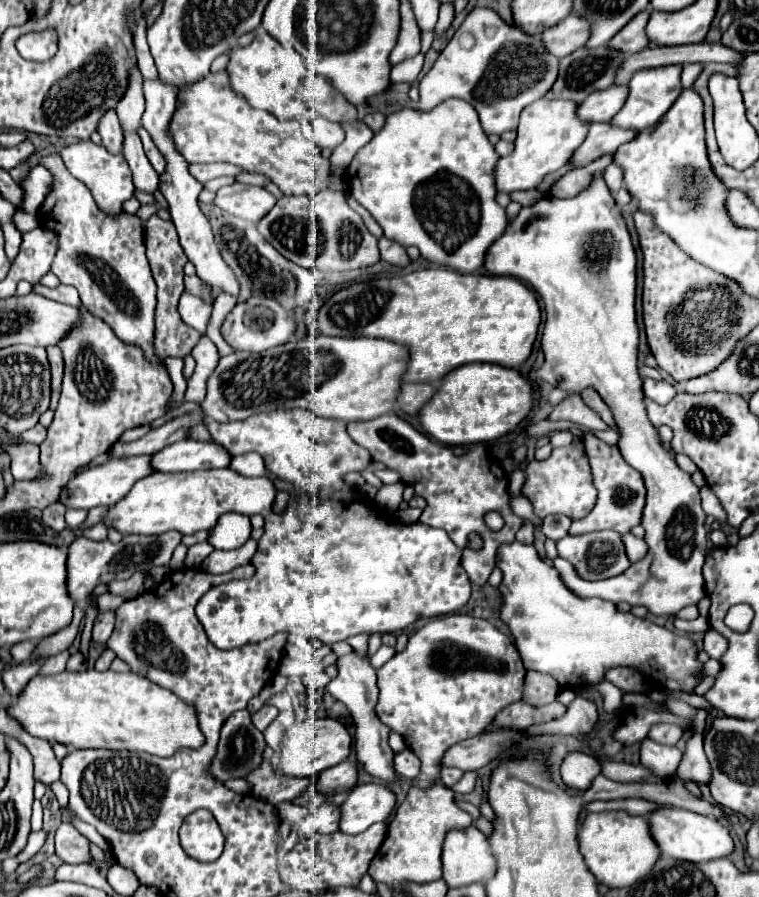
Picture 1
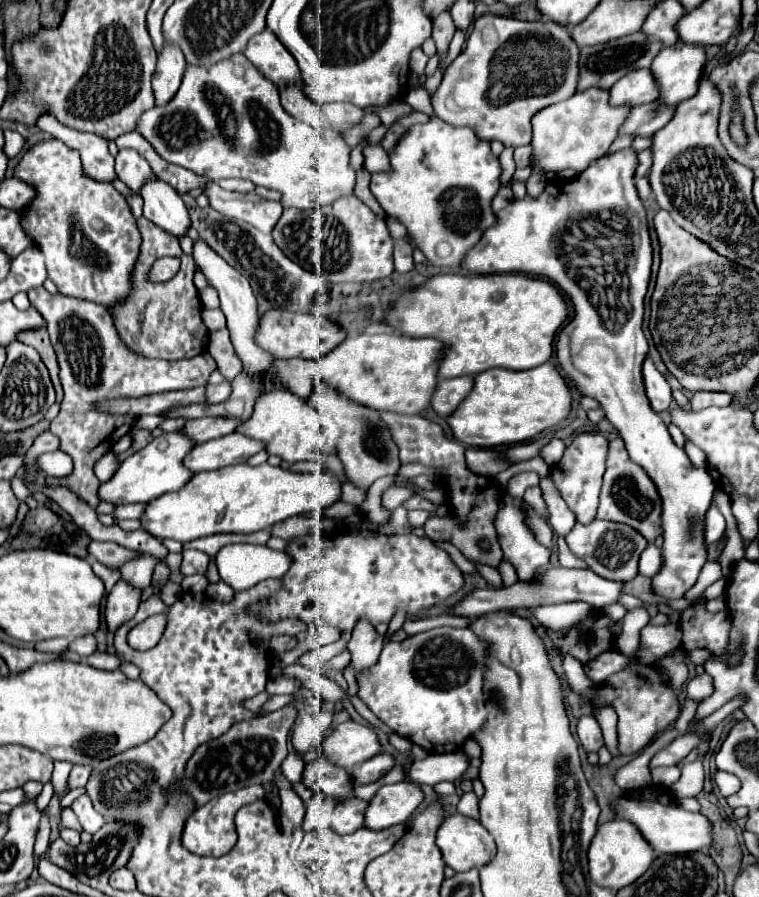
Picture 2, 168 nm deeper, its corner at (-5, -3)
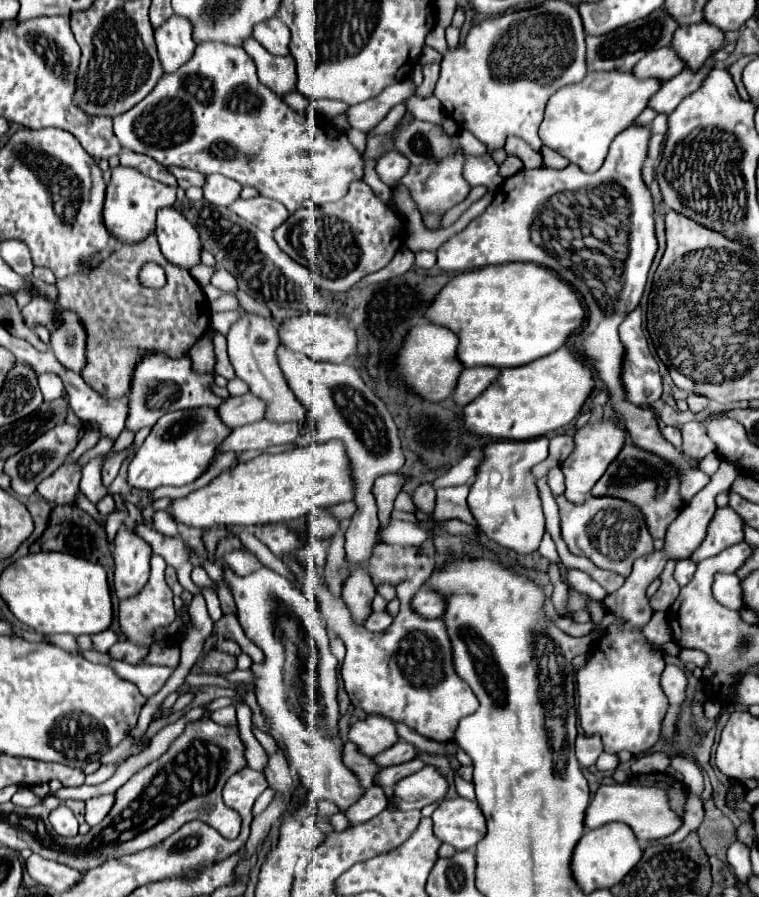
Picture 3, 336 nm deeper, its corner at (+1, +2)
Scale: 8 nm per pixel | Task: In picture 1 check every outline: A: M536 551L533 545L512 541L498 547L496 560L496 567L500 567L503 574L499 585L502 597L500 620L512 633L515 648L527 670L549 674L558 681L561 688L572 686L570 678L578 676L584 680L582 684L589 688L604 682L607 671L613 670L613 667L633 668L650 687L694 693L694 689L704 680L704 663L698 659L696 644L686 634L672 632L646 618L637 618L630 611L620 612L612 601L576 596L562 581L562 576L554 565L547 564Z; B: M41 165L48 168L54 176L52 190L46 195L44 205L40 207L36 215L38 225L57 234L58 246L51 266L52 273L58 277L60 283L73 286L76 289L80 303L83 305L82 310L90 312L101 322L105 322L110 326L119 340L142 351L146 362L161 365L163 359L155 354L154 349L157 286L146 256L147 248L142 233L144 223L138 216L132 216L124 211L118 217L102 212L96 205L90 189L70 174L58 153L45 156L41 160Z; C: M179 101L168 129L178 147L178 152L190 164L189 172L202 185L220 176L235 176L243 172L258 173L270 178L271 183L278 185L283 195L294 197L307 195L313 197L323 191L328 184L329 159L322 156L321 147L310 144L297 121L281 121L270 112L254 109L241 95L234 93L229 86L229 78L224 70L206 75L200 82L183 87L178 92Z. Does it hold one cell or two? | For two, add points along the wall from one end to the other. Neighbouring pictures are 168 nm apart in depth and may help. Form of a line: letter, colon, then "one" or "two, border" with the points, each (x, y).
A: one
B: one
C: two, border (190, 164), (229, 161), (246, 170)

